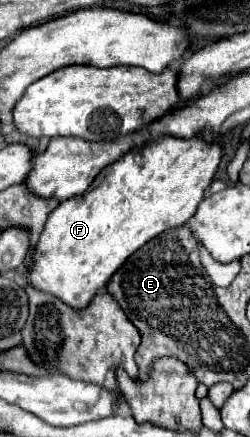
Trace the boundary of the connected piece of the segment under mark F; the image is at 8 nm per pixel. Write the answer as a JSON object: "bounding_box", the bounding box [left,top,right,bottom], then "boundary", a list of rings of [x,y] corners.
{"bounding_box":[24,136,220,308],"boundary":[[[166,136],[158,142],[152,142],[150,146],[144,146],[140,152],[128,152],[116,164],[104,168],[82,196],[60,202],[58,208],[48,216],[48,222],[34,248],[32,262],[24,270],[26,278],[34,288],[60,298],[70,308],[86,308],[92,302],[92,296],[106,292],[106,284],[112,278],[112,272],[116,272],[116,268],[120,268],[124,260],[132,256],[132,252],[142,248],[160,232],[178,228],[194,216],[206,188],[214,178],[220,156],[220,146],[200,136],[192,140]]]}

